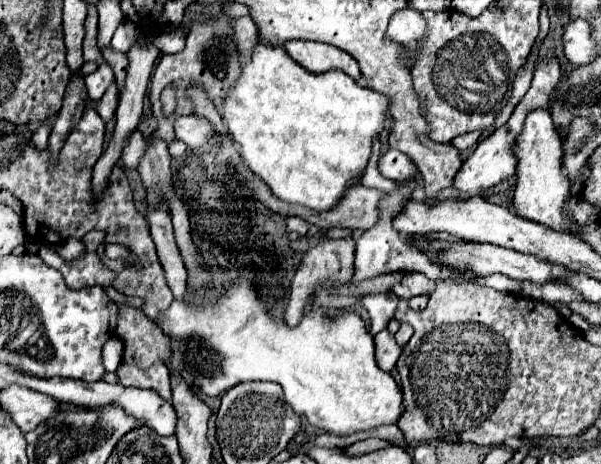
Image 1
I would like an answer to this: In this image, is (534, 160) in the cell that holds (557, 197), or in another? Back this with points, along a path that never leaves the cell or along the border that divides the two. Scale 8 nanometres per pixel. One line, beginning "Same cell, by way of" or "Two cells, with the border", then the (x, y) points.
Same cell, by way of (541, 182)

